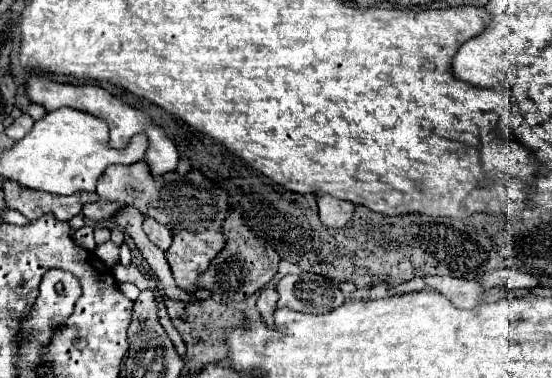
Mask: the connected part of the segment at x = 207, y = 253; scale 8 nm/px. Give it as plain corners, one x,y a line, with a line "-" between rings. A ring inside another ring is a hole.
143,161
133,165
109,165
99,177
95,193
99,199
83,207
83,215
95,221
109,219
117,209
125,205
135,205
143,215
155,217
159,223
167,225
173,243
169,247
169,265
177,285
185,291
197,289
197,277
205,271
205,265
225,247
225,237
221,233
221,221
227,217
227,193
211,185
199,171
189,171
185,177
179,173
165,173
163,177
151,177

